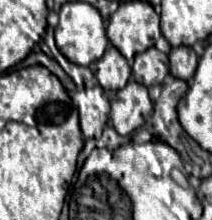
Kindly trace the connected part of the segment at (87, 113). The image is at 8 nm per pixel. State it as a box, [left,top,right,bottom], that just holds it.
[73,87,109,139]

